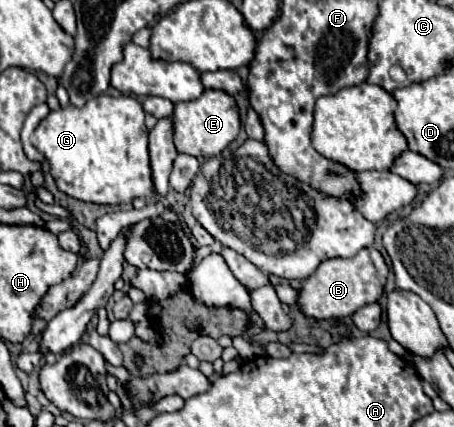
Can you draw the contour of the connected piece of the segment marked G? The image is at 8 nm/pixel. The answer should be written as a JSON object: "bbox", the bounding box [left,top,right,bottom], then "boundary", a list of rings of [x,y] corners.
{"bbox":[32,95,154,205],"boundary":[[[98,95],[80,109],[70,105],[50,111],[34,131],[32,143],[50,161],[58,189],[74,199],[122,205],[154,193],[144,109],[134,97]]]}

